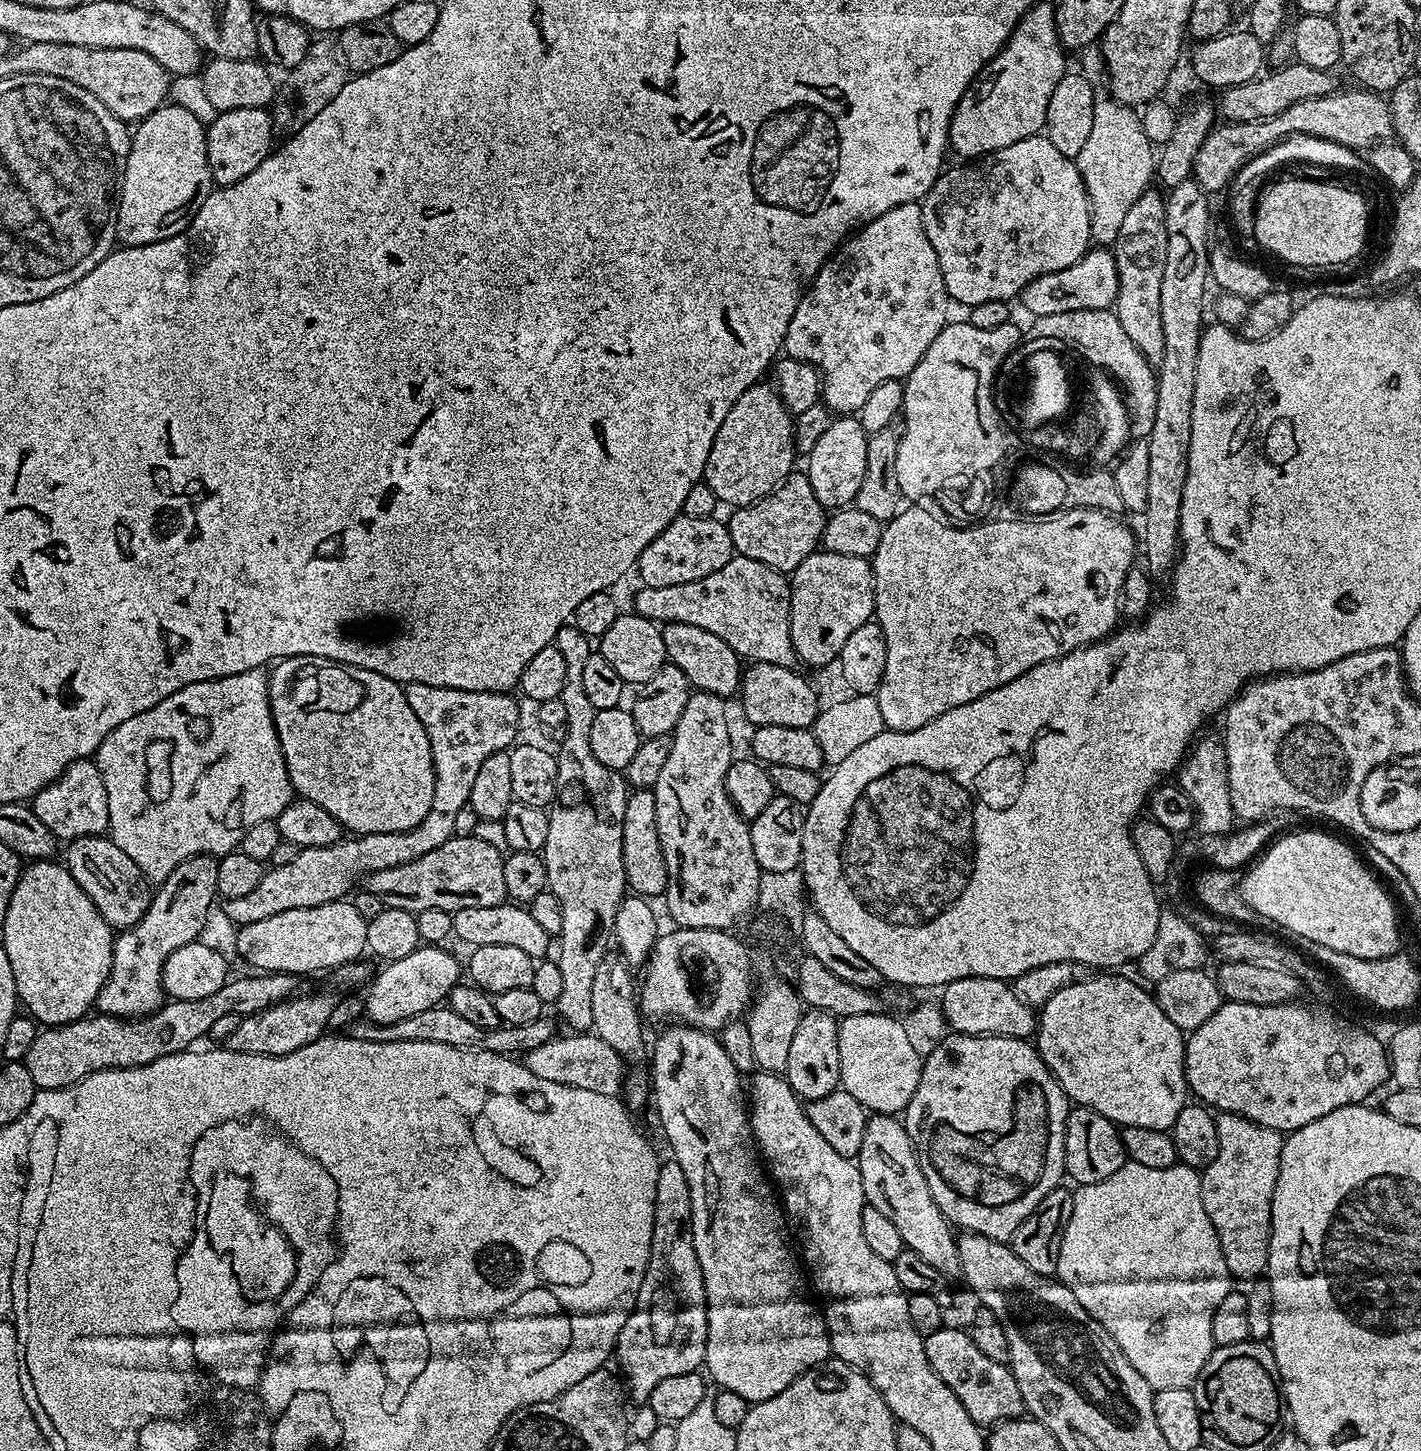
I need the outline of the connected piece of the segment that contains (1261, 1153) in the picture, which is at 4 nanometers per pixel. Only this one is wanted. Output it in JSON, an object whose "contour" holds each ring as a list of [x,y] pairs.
{"contour":[[[1220,1112],[1216,1125],[1218,1158],[1200,1172],[1202,1206],[1206,1206],[1206,1214],[1218,1234],[1228,1273],[1237,1281],[1251,1282],[1263,1277],[1268,1266],[1272,1199],[1285,1137],[1233,1112]]]}

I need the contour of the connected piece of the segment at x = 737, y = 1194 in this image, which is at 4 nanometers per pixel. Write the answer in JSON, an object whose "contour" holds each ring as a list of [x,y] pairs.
{"contour":[[[676,1022],[673,1028],[668,1028],[660,1037],[656,1040],[656,1045],[651,1045],[650,1048],[650,1060],[652,1056],[652,1068],[650,1067],[650,1092],[654,1097],[654,1104],[656,1100],[656,1112],[660,1115],[660,1124],[664,1127],[664,1136],[668,1139],[668,1144],[672,1147],[672,1156],[671,1159],[678,1165],[682,1166],[682,1174],[686,1178],[686,1182],[690,1182],[690,1202],[692,1203],[692,1237],[694,1238],[694,1254],[698,1254],[698,1266],[702,1266],[702,1278],[704,1279],[704,1285],[706,1286],[706,1302],[708,1303],[708,1341],[706,1342],[706,1354],[704,1355],[703,1367],[708,1368],[707,1375],[710,1377],[712,1375],[711,1383],[715,1385],[717,1389],[733,1392],[734,1394],[740,1395],[742,1398],[746,1398],[749,1402],[749,1405],[757,1404],[762,1402],[766,1398],[774,1398],[774,1394],[778,1394],[782,1390],[786,1390],[786,1386],[790,1386],[790,1382],[794,1382],[797,1378],[803,1374],[803,1372],[808,1372],[812,1368],[818,1367],[820,1364],[824,1363],[825,1360],[829,1359],[832,1356],[832,1347],[830,1346],[830,1338],[828,1337],[828,1328],[824,1324],[824,1318],[821,1312],[821,1309],[818,1307],[816,1309],[816,1304],[814,1301],[808,1297],[808,1288],[809,1285],[806,1283],[805,1273],[802,1271],[801,1261],[798,1259],[797,1253],[794,1251],[792,1253],[792,1248],[788,1245],[788,1240],[784,1237],[784,1224],[786,1228],[786,1213],[782,1207],[781,1201],[778,1199],[777,1189],[774,1187],[773,1181],[770,1179],[765,1165],[762,1163],[761,1157],[758,1155],[758,1149],[756,1146],[756,1140],[752,1137],[752,1122],[748,1115],[748,1105],[746,1103],[746,1092],[742,1087],[742,1074],[734,1066],[734,1062],[730,1062],[729,1056],[726,1054],[726,1050],[722,1050],[719,1039],[711,1031],[698,1028],[695,1026],[689,1026],[683,1022]]]}

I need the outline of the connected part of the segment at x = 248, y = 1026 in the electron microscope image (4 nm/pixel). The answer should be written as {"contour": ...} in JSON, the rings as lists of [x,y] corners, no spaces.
{"contour":[[[312,992],[309,996],[293,994],[288,999],[270,1006],[264,1012],[255,1012],[243,1017],[240,1025],[234,1030],[234,1034],[230,1034],[230,1038],[226,1041],[226,1046],[232,1052],[249,1052],[250,1054],[258,1054],[259,1056],[285,1056],[294,1050],[302,1050],[302,1046],[306,1046],[325,1035],[327,1028],[324,1027],[327,1026],[328,1019],[331,1018],[332,1011],[335,1008],[336,1000],[328,992]]]}

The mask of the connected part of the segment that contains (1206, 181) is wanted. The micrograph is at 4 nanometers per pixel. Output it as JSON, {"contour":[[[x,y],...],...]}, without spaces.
{"contour":[[[1337,90],[1329,96],[1308,98],[1306,102],[1296,102],[1294,106],[1282,110],[1282,114],[1254,119],[1249,124],[1224,122],[1213,127],[1206,142],[1202,144],[1202,150],[1198,150],[1192,176],[1205,192],[1220,192],[1228,183],[1231,185],[1235,181],[1241,168],[1249,164],[1258,153],[1265,152],[1273,144],[1279,144],[1293,134],[1322,138],[1353,150],[1368,150],[1387,141],[1393,135],[1389,101],[1379,92],[1356,91],[1360,92]]]}

